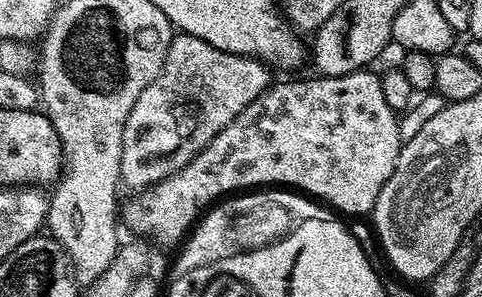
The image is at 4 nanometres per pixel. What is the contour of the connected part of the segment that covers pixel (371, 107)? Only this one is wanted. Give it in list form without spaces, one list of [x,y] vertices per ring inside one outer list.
[[[369,68],[358,69],[339,77],[311,76],[311,81],[282,81],[271,84],[260,94],[204,151],[200,151],[179,173],[172,174],[158,185],[143,189],[130,202],[123,204],[120,217],[131,229],[131,234],[149,239],[155,246],[170,249],[185,242],[192,226],[219,199],[255,187],[289,187],[301,191],[319,202],[331,205],[342,213],[366,215],[373,210],[376,199],[388,183],[396,167],[400,142],[395,110],[384,103],[381,76]]]

